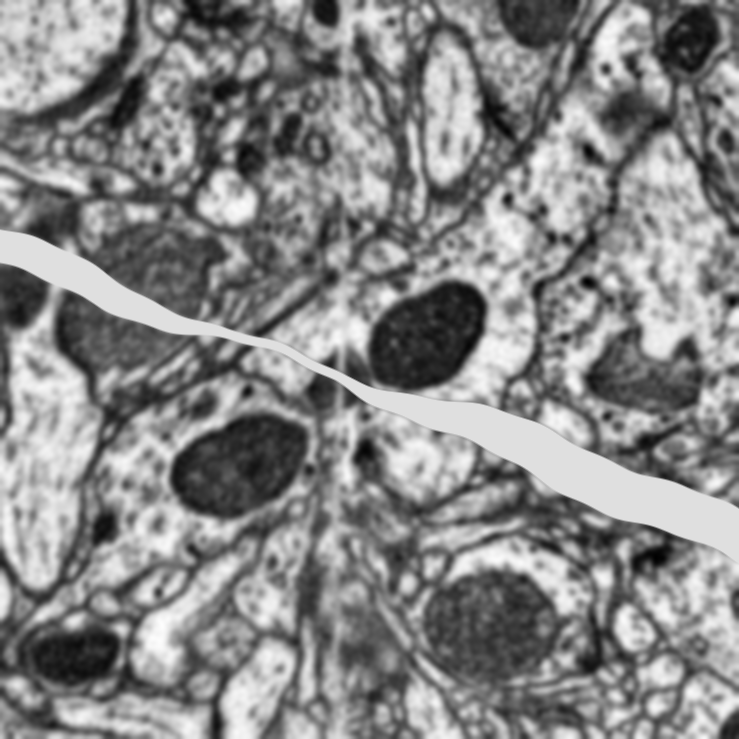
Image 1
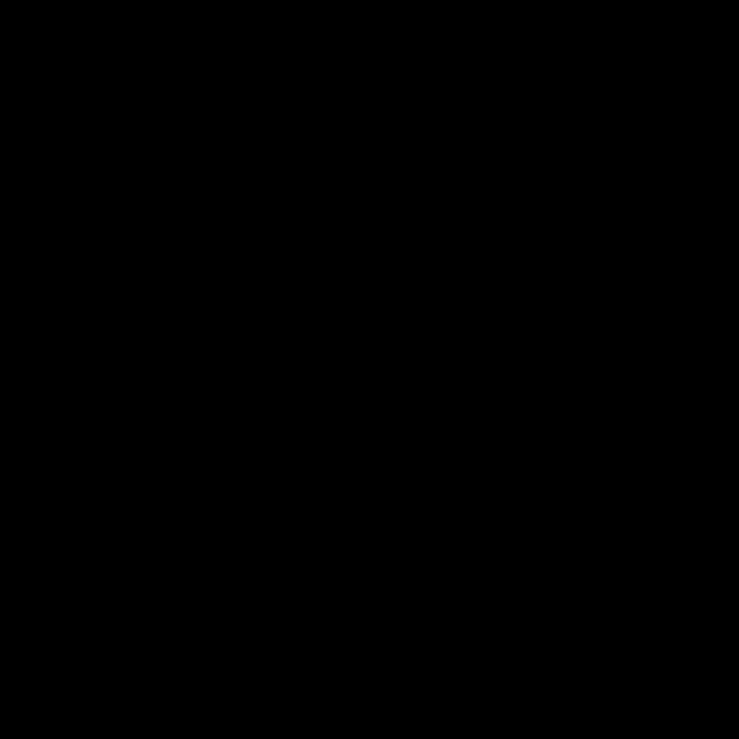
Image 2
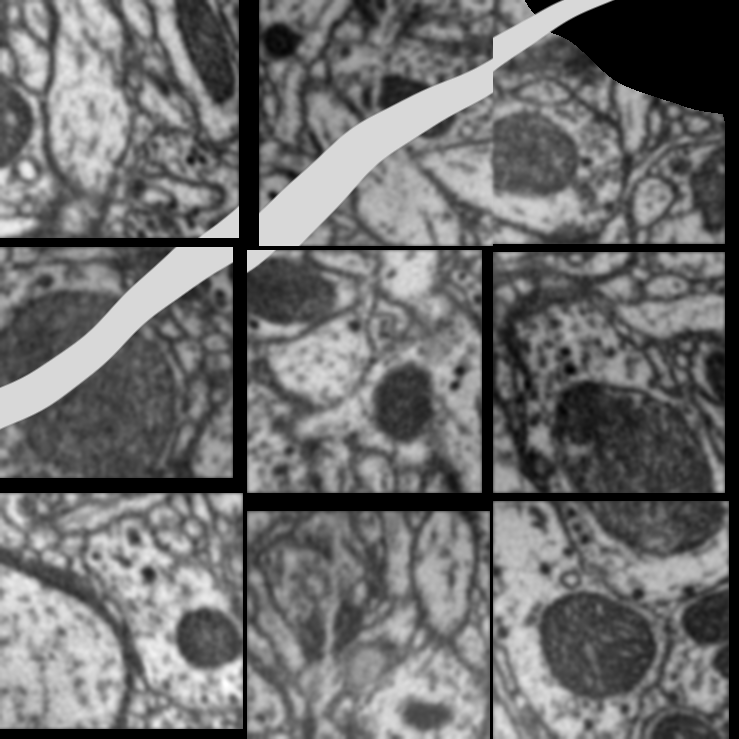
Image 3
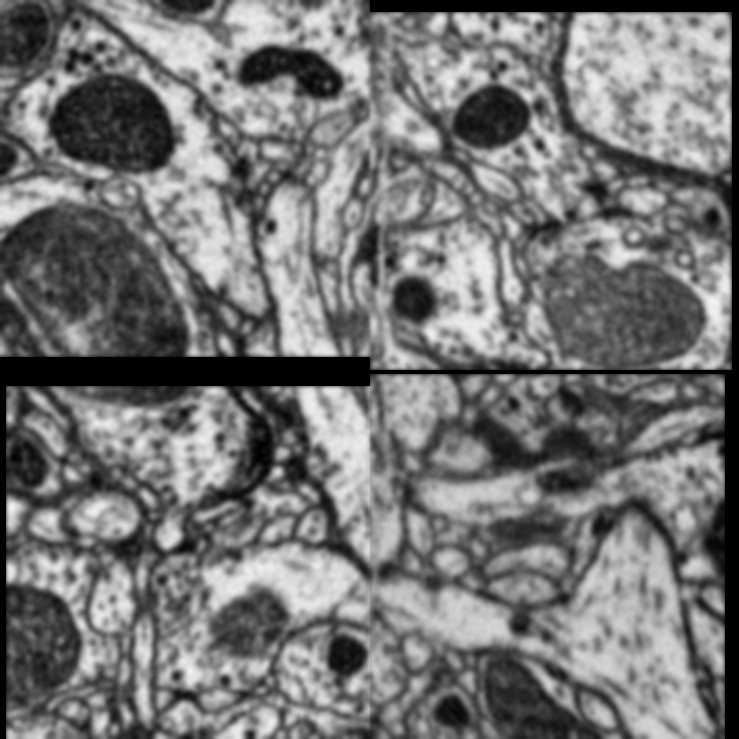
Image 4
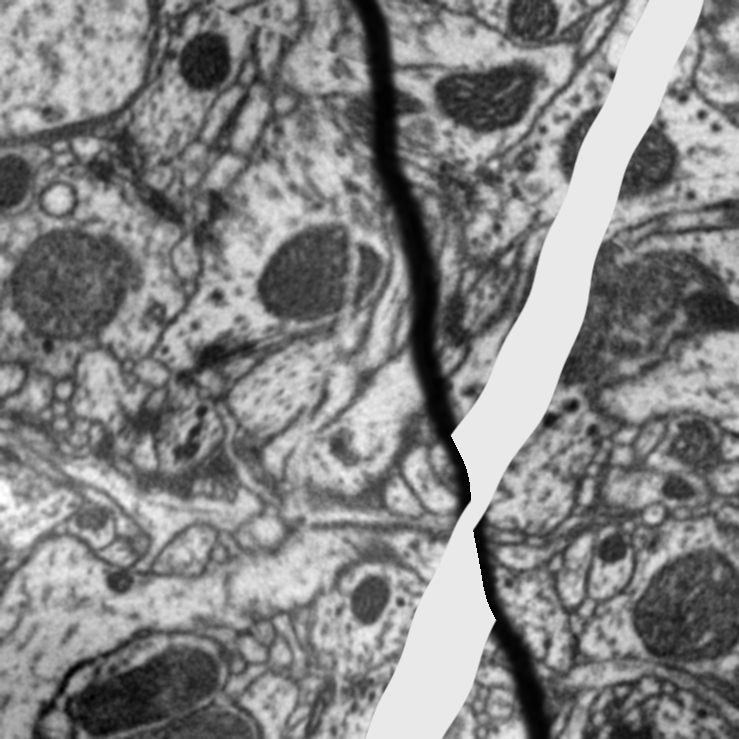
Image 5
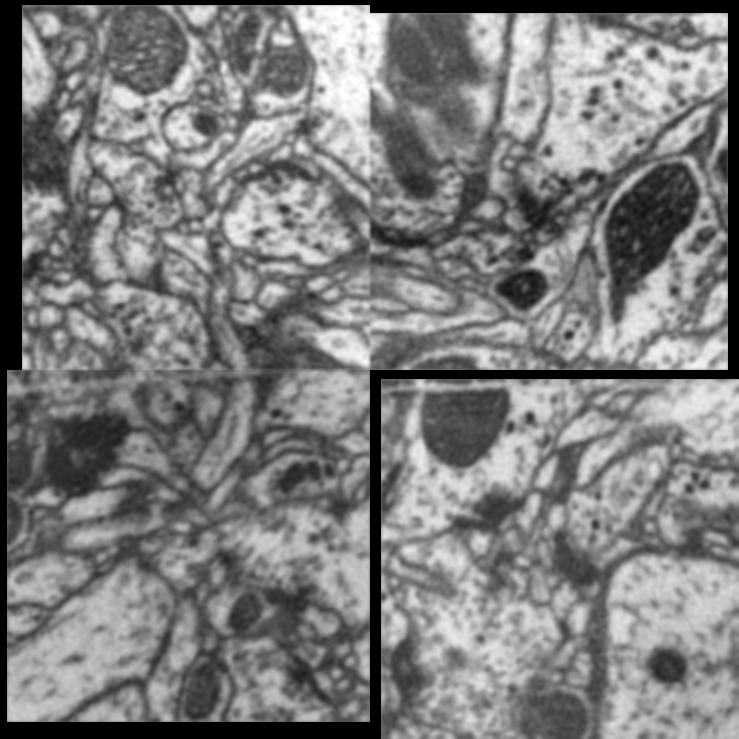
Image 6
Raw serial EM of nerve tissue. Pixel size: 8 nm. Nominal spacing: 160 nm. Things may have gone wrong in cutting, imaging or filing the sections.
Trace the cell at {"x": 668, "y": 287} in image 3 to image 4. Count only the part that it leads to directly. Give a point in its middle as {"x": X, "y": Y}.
{"x": 46, "y": 524}

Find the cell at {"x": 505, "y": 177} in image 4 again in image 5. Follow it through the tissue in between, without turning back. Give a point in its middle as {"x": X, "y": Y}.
{"x": 220, "y": 112}

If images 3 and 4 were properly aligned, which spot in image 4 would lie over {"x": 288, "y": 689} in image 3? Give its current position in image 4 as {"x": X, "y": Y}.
{"x": 420, "y": 111}

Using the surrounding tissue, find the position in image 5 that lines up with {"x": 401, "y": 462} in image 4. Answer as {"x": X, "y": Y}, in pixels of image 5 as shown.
{"x": 284, "y": 436}

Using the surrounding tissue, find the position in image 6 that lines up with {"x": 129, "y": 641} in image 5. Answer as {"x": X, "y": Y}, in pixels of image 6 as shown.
{"x": 87, "y": 584}

